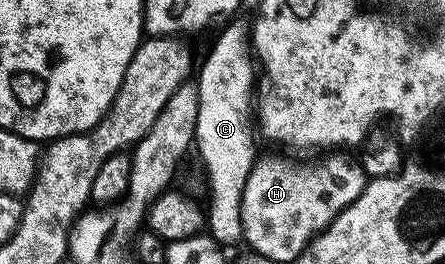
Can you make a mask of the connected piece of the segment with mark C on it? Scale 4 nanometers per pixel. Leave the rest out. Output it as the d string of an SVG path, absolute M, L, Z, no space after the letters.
M241 17L230 19L223 26L225 28L212 44L200 70L198 67L196 78L198 72L199 76L195 85L198 110L193 146L202 159L209 186L210 204L207 204L205 226L212 239L223 248L242 243L241 195L257 159L253 140L253 105L257 74L250 46L250 21Z

